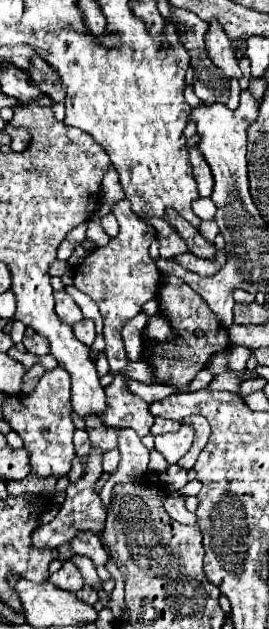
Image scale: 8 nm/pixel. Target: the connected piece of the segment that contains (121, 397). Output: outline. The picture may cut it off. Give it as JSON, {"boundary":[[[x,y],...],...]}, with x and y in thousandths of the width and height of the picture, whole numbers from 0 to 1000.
{"boundary":[[[431,596],[416,612],[387,618],[394,650],[372,660],[394,679],[498,682],[520,695],[535,695],[558,688],[572,663],[550,650],[558,644],[468,618],[468,606],[476,603],[461,596]]]}

